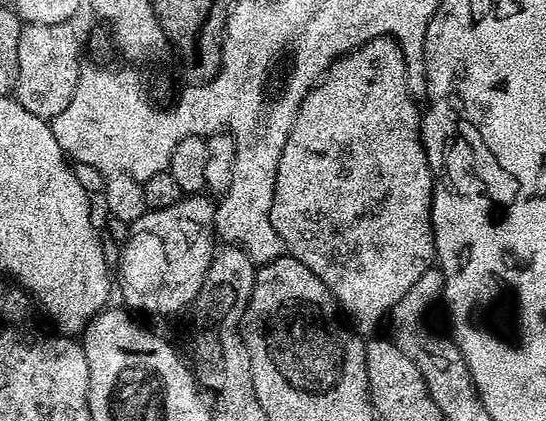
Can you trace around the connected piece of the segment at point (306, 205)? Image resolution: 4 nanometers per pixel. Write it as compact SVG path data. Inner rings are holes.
M376 38L359 48L355 48L344 58L339 58L329 65L324 78L310 89L303 104L297 110L297 115L287 136L287 142L283 144L283 154L279 156L279 168L275 176L271 212L269 213L271 224L281 238L282 247L292 257L307 264L307 268L311 268L311 272L315 272L315 276L319 276L319 280L323 280L323 284L327 284L327 288L333 294L334 303L343 311L348 325L362 336L373 336L378 333L376 332L377 325L381 321L383 323L386 321L394 304L410 291L415 280L418 280L423 272L427 272L435 262L433 173L425 155L425 145L421 143L421 116L422 111L407 88L407 71L401 47L398 46L394 38Z

